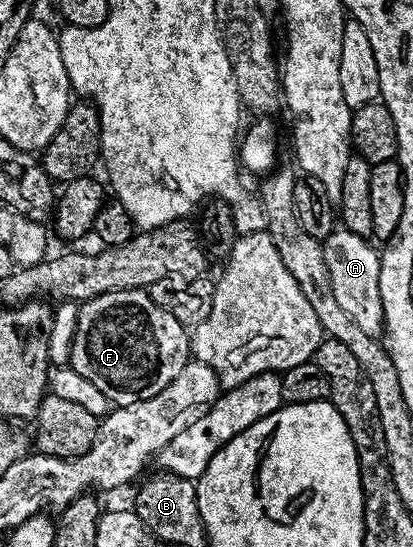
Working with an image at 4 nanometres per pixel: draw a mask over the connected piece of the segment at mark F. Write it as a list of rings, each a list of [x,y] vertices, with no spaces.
[[[147,289],[115,290],[114,292],[106,292],[102,296],[94,296],[89,302],[79,303],[77,328],[73,336],[70,365],[73,370],[78,372],[78,376],[86,376],[86,380],[90,380],[90,384],[96,385],[98,392],[102,392],[107,396],[109,403],[116,406],[129,406],[135,402],[150,400],[150,396],[158,396],[158,392],[162,392],[162,388],[166,388],[166,384],[170,384],[170,380],[174,380],[174,376],[178,376],[178,372],[182,372],[182,368],[188,361],[190,361],[189,331],[178,320],[174,320],[174,316],[170,316],[170,312],[166,312],[166,308],[154,304],[154,300],[148,295]]]

